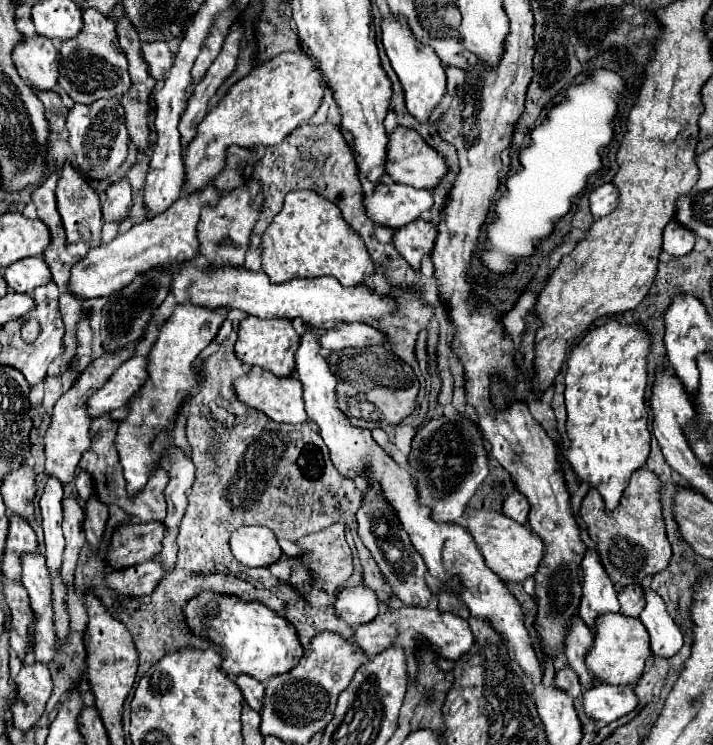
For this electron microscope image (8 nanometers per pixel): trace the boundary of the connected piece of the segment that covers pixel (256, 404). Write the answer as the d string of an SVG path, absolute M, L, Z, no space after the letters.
M253 367L247 375L235 379L233 389L235 389L235 395L239 395L243 405L263 411L273 421L279 421L279 423L305 423L307 421L307 415L303 409L303 397L301 397L303 387L295 375L287 379L279 379L261 367Z

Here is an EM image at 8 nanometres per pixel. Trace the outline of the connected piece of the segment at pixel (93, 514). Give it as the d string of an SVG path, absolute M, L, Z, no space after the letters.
M97 495L87 499L85 505L85 521L83 521L83 531L87 537L87 543L91 547L97 547L103 541L103 531L107 523L107 505L99 501Z

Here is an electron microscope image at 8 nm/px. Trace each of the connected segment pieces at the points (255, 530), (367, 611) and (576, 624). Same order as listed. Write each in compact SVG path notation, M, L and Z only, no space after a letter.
M243 525L235 529L235 533L231 533L229 547L233 557L247 567L269 567L281 557L275 533L261 525Z
M347 587L337 597L337 617L347 621L349 625L369 623L379 613L379 599L373 589L361 587Z
M575 617L571 631L567 635L567 661L575 669L583 689L589 689L595 685L595 681L591 679L585 667L585 655L589 653L591 645L593 645L593 631L579 617Z

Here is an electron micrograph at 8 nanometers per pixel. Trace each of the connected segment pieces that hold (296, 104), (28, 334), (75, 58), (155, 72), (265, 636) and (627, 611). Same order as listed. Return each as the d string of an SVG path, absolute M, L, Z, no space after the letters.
M303 51L279 53L277 57L257 65L249 75L237 81L227 95L213 107L197 129L197 137L189 143L185 155L185 187L193 193L213 181L223 169L225 151L229 145L279 145L293 129L307 123L319 109L327 81L317 61Z
M33 317L25 319L21 325L21 337L23 341L35 341L35 337L39 337L39 321L35 321Z
M97 9L83 11L83 29L79 37L73 37L71 41L61 41L59 53L61 65L57 83L75 103L93 103L97 99L119 97L131 87L127 59L119 49L115 25L109 17L105 17Z
M153 41L153 43L143 43L141 53L149 65L149 73L157 79L163 81L165 73L173 65L173 53L165 41Z
M205 591L187 603L183 613L191 631L197 637L209 639L219 647L223 655L223 671L229 677L239 675L235 683L241 689L249 707L257 713L261 713L265 693L265 687L261 683L265 683L273 675L289 673L299 663L299 655L303 655L297 629L287 619L279 617L275 611L267 609L261 603L245 603L237 597L223 597L219 593Z
M627 585L619 593L619 603L621 603L621 613L629 617L639 617L645 605L645 593L641 585Z

